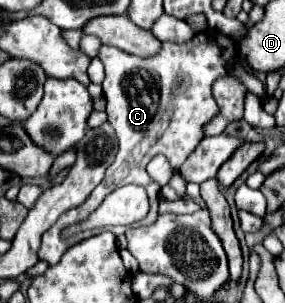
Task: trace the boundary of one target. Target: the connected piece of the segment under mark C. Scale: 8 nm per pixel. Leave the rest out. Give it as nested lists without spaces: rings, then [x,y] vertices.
[[[199,32],[193,36],[191,46],[187,46],[187,42],[183,44],[161,42],[161,50],[147,58],[127,54],[111,46],[101,48],[101,62],[107,74],[103,80],[103,94],[107,100],[109,124],[115,128],[119,138],[119,152],[115,162],[109,166],[107,176],[89,194],[89,198],[81,206],[63,212],[59,220],[43,234],[43,242],[39,248],[41,260],[47,260],[49,264],[57,264],[57,260],[63,256],[63,252],[69,246],[89,236],[101,234],[103,230],[109,230],[109,226],[105,226],[97,230],[77,232],[71,238],[61,236],[65,228],[83,222],[103,202],[107,194],[111,194],[113,190],[125,184],[145,186],[151,202],[151,212],[147,214],[147,218],[133,226],[149,226],[157,220],[161,186],[147,174],[147,164],[157,154],[167,156],[171,166],[181,166],[189,158],[189,154],[203,140],[205,124],[213,120],[219,112],[219,106],[211,94],[211,86],[217,78],[227,76],[227,64],[235,56],[237,56],[235,40],[231,40],[221,32]]]

